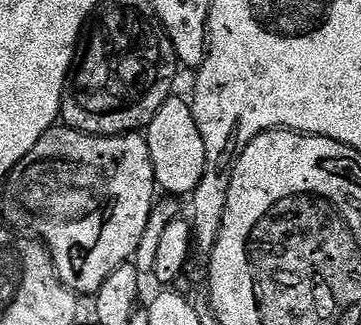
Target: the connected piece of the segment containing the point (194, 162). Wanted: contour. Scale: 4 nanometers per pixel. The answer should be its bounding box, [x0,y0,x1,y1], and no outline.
[145,93,205,197]

